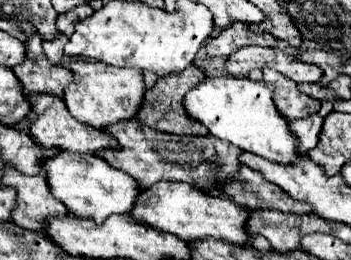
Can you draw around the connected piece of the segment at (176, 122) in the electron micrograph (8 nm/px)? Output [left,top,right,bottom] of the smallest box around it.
[138,65,208,135]

